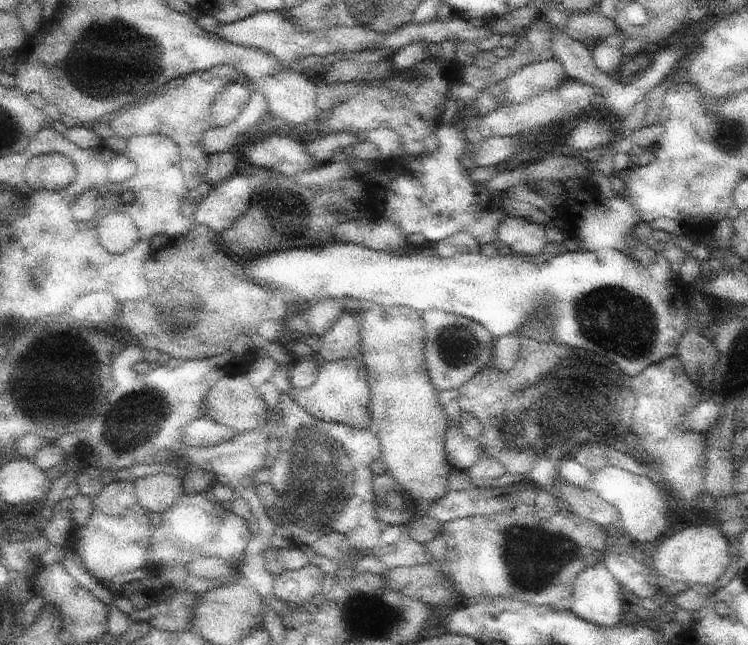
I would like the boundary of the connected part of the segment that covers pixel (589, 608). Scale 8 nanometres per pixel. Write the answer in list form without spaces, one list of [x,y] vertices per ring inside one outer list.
[[[603,563],[586,568],[574,584],[572,612],[602,628],[618,626],[627,608],[620,589]]]

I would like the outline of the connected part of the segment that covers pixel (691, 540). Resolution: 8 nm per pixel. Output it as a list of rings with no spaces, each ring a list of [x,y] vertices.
[[[717,522],[694,524],[666,536],[652,557],[656,576],[665,576],[672,582],[698,585],[716,584],[731,562],[729,540]]]

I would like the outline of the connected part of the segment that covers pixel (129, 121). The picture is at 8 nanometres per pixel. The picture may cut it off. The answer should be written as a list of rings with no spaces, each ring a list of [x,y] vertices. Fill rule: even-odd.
[[[218,64],[209,70],[192,72],[184,76],[180,82],[169,85],[163,91],[159,91],[139,104],[134,104],[133,108],[116,112],[107,123],[116,136],[126,139],[137,135],[163,135],[172,138],[172,141],[180,148],[180,169],[186,186],[189,190],[194,190],[206,180],[210,155],[205,153],[201,143],[206,132],[214,128],[211,114],[214,98],[222,92],[224,84],[230,80],[242,80],[246,86],[250,86],[242,70],[234,68],[232,64]]]

